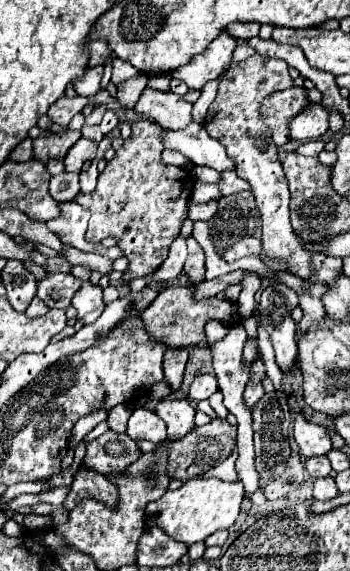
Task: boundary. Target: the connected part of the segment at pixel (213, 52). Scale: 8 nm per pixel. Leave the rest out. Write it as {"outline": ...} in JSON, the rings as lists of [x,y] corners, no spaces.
{"outline":[[[227,32],[219,34],[211,46],[199,56],[195,56],[189,64],[181,66],[173,72],[173,78],[185,82],[191,90],[201,90],[207,82],[219,78],[231,64],[233,50],[237,46],[237,40],[229,36]]]}

